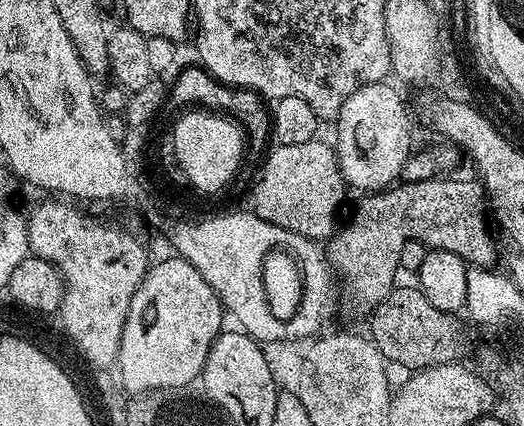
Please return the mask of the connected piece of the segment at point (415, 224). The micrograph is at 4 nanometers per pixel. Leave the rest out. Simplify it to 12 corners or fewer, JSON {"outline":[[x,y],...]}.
{"outline":[[476,178],[373,191],[326,244],[358,307],[398,280],[406,240],[495,265]]}

